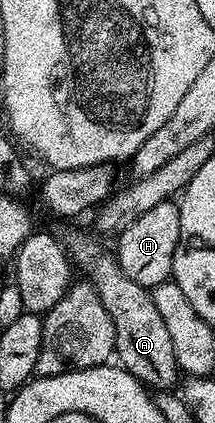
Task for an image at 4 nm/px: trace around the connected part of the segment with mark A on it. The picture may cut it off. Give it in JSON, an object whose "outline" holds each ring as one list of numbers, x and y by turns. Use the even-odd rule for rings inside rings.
{"outline":[[81,230,67,231,63,237,63,246,72,265,85,270,84,277,95,288,103,308,107,308,111,324,115,324,116,361,127,373,154,391,168,391,176,387,179,371,175,360,175,344,171,344,167,324,163,324,163,316,159,316,159,308,155,308,150,287,135,284,135,280,131,280,131,276,121,270,116,257,110,251,108,254,91,235]]}

